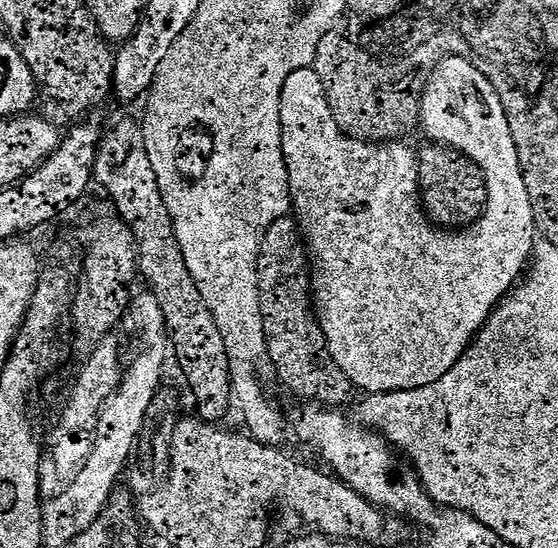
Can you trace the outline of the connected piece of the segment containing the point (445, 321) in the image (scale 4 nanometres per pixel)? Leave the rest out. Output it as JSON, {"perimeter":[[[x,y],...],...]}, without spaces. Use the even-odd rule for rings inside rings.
{"perimeter":[[[452,60],[452,62],[454,63],[453,66],[448,67],[448,69],[439,70],[435,79],[428,81],[424,95],[420,98],[420,120],[412,120],[412,124],[408,124],[408,128],[404,128],[404,132],[396,132],[396,136],[356,136],[356,132],[348,132],[348,128],[344,128],[344,124],[340,124],[340,120],[336,120],[336,108],[330,108],[332,104],[332,92],[326,92],[322,86],[322,78],[317,74],[315,67],[294,70],[294,74],[290,74],[290,78],[286,78],[286,82],[282,86],[280,129],[282,130],[282,150],[284,151],[286,170],[288,171],[288,190],[292,194],[294,218],[303,220],[303,229],[306,230],[306,235],[309,238],[310,250],[322,252],[318,256],[332,256],[332,274],[334,274],[332,278],[334,280],[330,284],[330,310],[322,310],[324,328],[328,331],[328,340],[331,340],[334,362],[340,367],[342,374],[346,374],[350,378],[353,389],[358,390],[358,388],[361,388],[362,391],[369,392],[369,394],[375,394],[377,392],[405,392],[408,389],[428,386],[437,378],[445,376],[463,354],[465,340],[470,340],[472,331],[475,331],[476,325],[482,324],[482,322],[486,322],[491,318],[490,309],[497,308],[500,301],[504,299],[507,293],[512,291],[514,285],[521,279],[522,273],[529,267],[532,259],[532,246],[538,239],[534,210],[531,209],[530,197],[526,192],[522,170],[519,168],[518,151],[515,150],[514,138],[511,137],[512,125],[507,121],[502,102],[499,101],[497,95],[492,95],[491,88],[481,79],[480,75],[476,75],[476,72],[473,72],[472,68],[468,68],[468,65],[460,63],[460,60]],[[428,148],[444,148],[444,152],[456,152],[456,156],[460,156],[460,160],[464,160],[464,164],[468,164],[468,168],[476,168],[476,172],[480,172],[480,184],[484,184],[486,206],[483,207],[482,214],[476,212],[476,216],[472,216],[472,220],[468,220],[468,224],[444,224],[444,220],[436,220],[436,216],[432,216],[432,208],[428,208],[428,196],[424,196],[424,168],[420,168],[420,164],[424,164],[424,152],[428,152]]]}

